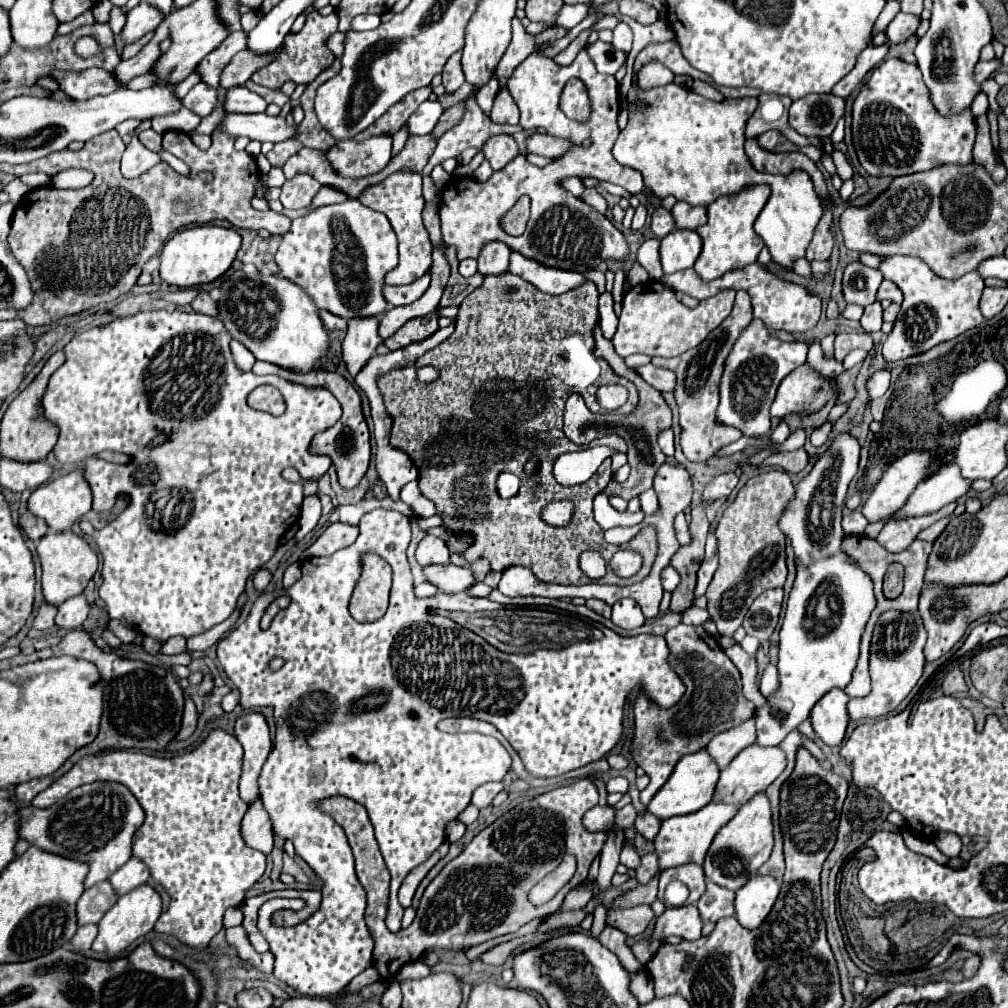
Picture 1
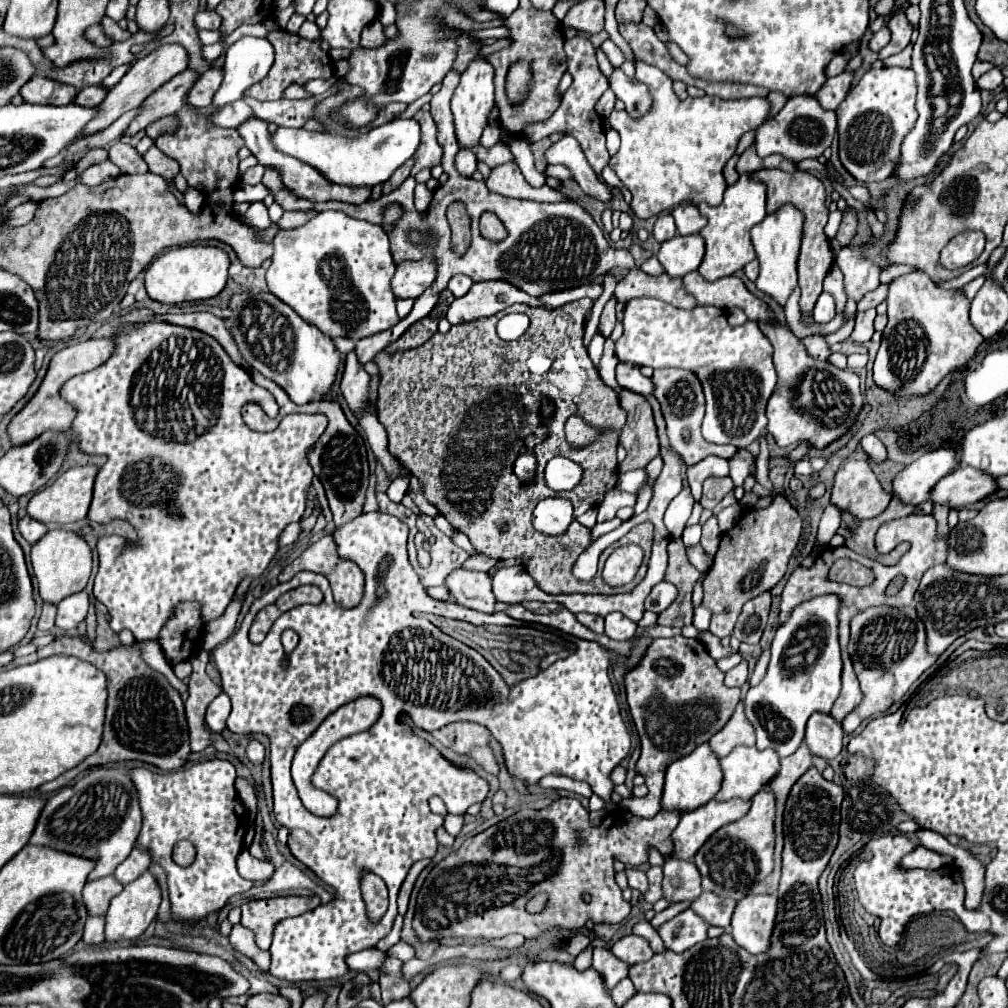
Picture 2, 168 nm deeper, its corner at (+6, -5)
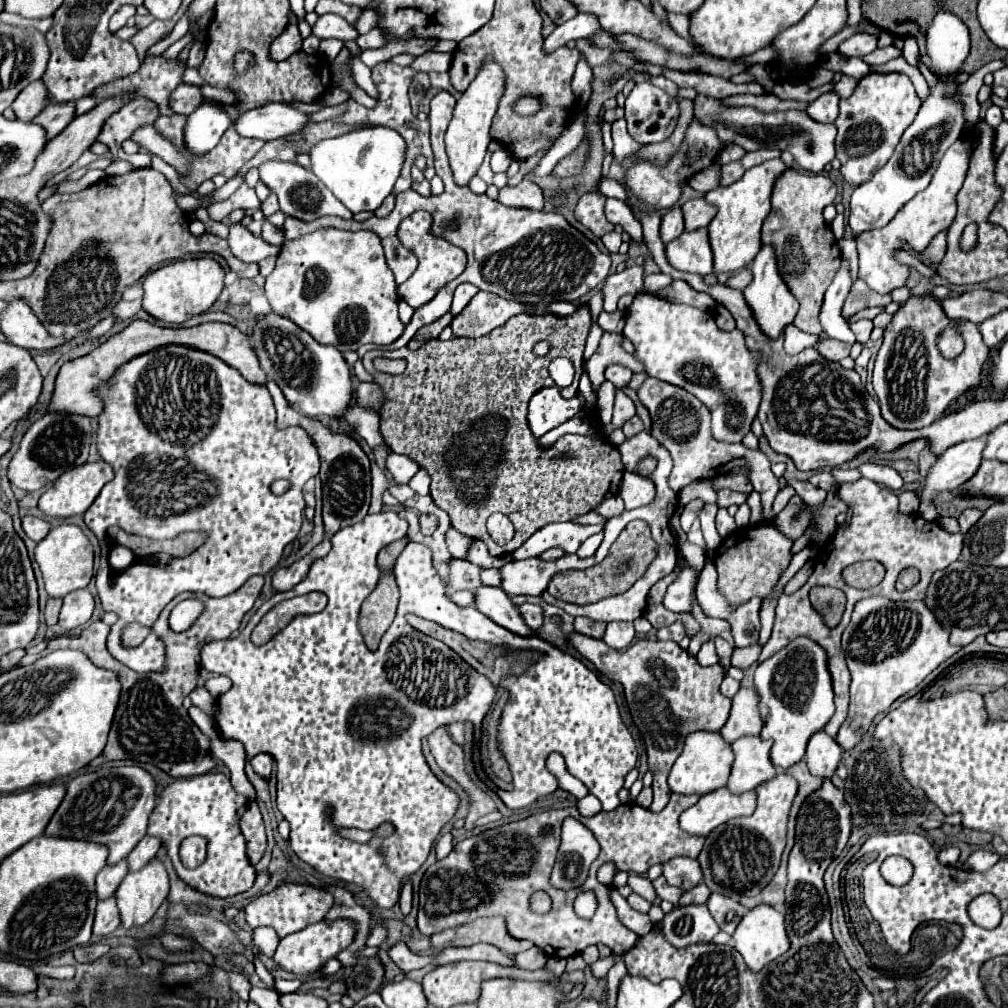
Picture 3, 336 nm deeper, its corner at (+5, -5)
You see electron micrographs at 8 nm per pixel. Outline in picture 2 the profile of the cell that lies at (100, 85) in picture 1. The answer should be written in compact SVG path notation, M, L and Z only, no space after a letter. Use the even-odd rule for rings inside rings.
M34 75L34 79L30 79L20 89L22 101L44 103L44 105L70 103L76 97L76 93L78 93L78 89L64 85L64 83L58 83L54 79L48 79L48 77L40 77L40 75Z

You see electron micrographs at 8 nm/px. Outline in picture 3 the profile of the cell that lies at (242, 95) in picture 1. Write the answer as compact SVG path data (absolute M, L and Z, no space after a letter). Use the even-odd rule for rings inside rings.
M269 159L259 165L259 175L261 175L261 181L279 197L279 205L285 215L291 215L291 217L297 217L303 221L311 221L321 215L339 215L343 219L353 217L353 213L339 199L335 199L335 195L331 191L327 191L327 187L323 183L319 183L319 179L309 169L305 169L297 163Z

